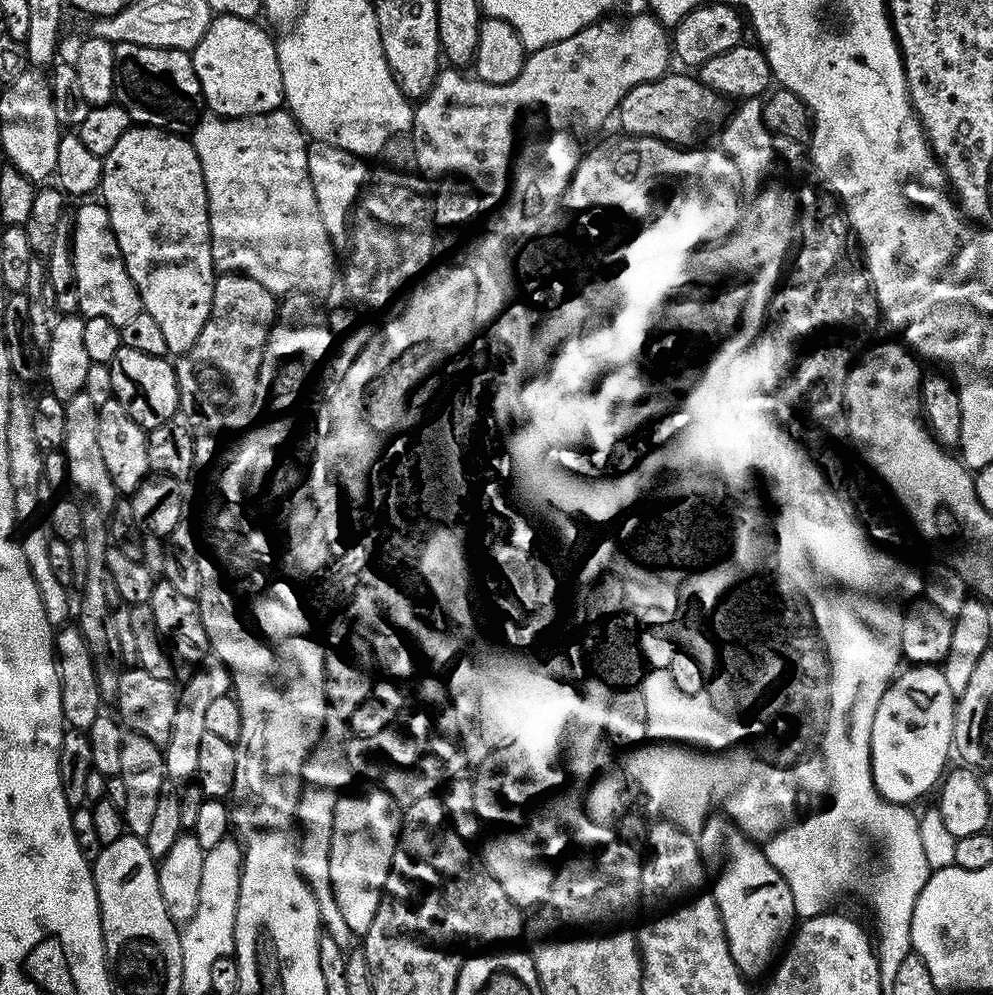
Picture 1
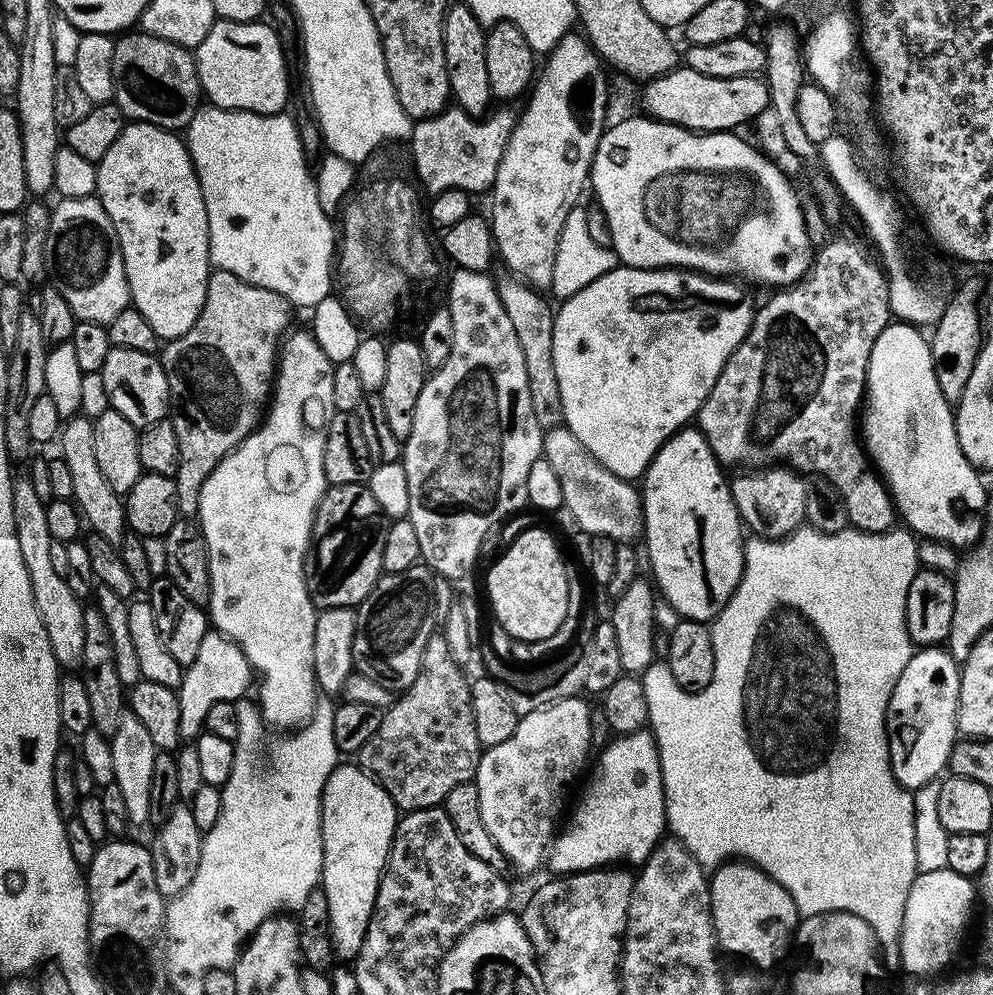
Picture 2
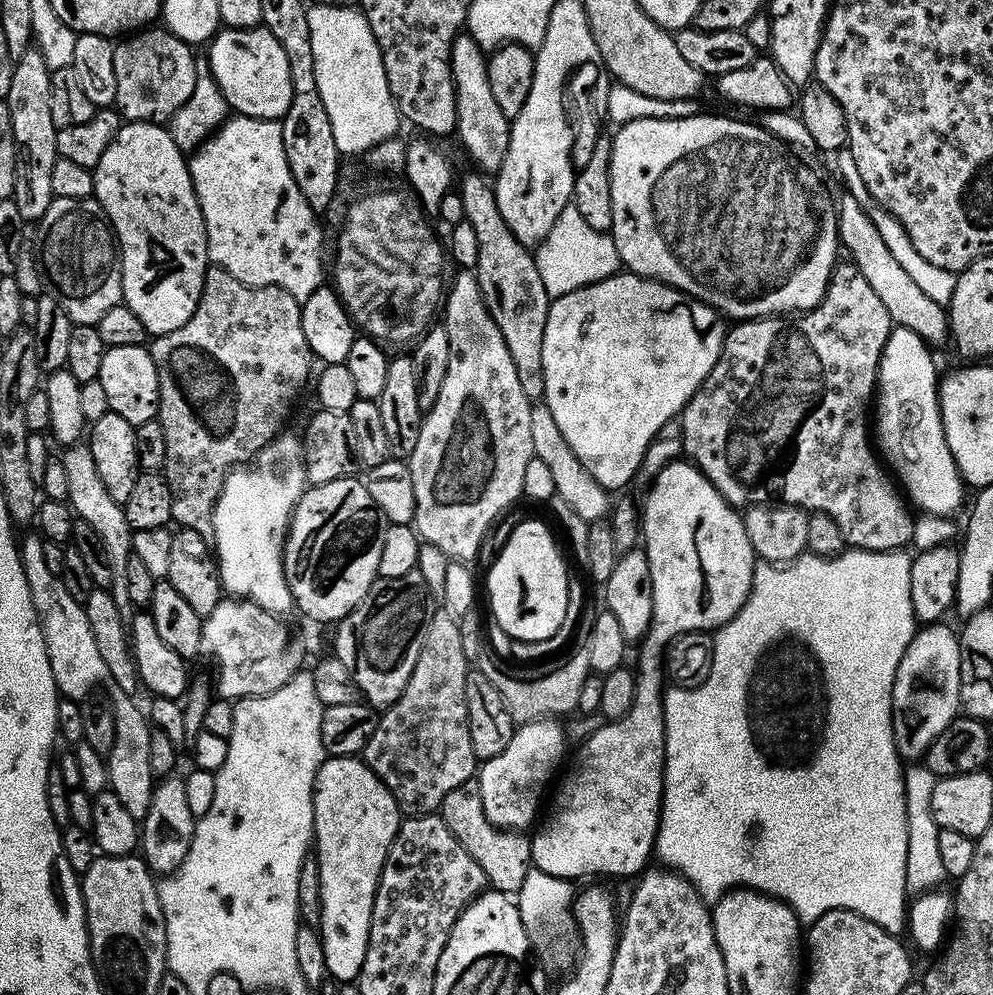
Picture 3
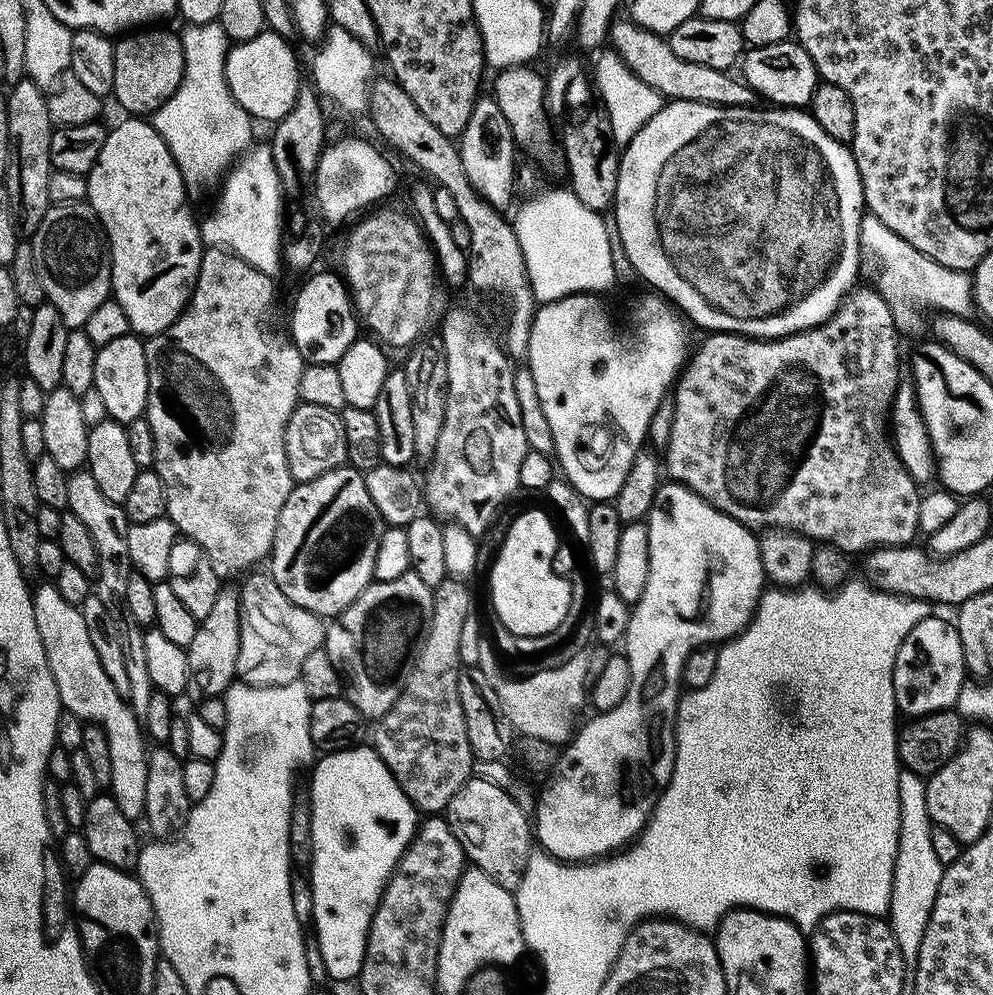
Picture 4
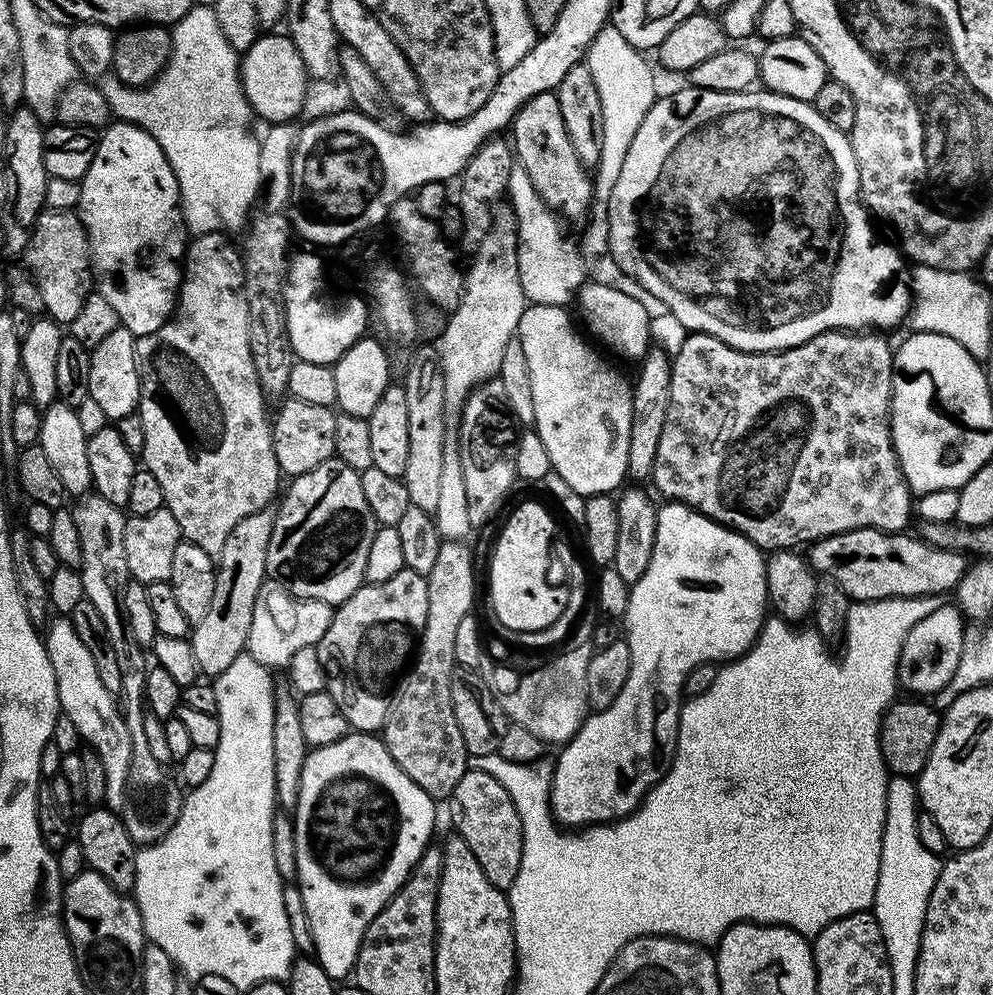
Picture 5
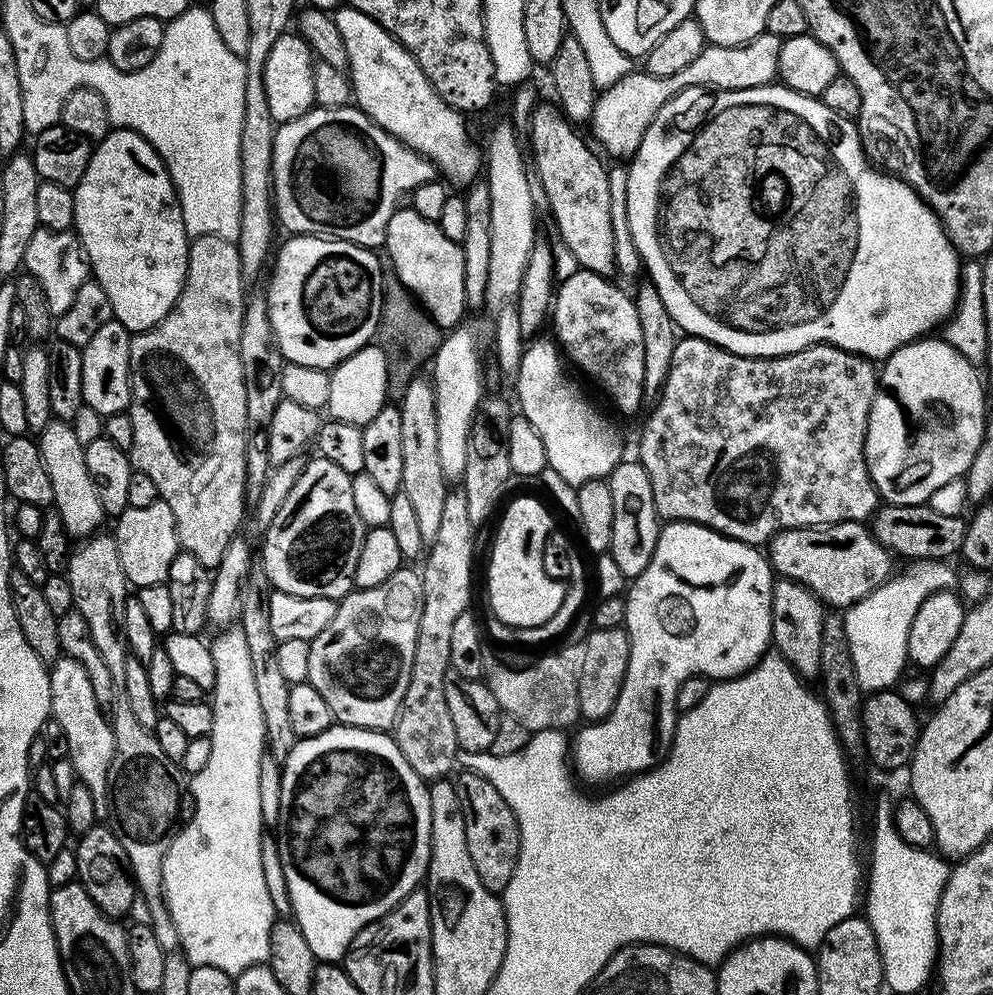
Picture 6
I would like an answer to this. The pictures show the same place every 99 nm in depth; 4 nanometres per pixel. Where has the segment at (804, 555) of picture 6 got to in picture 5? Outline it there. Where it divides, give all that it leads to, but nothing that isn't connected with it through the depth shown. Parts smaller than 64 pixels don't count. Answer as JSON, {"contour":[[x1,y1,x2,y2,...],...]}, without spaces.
{"contour":[[859,528,813,540,806,559,821,577,829,576,852,602,895,600,909,596,935,596,951,593,966,569,965,557,928,544,915,535]]}

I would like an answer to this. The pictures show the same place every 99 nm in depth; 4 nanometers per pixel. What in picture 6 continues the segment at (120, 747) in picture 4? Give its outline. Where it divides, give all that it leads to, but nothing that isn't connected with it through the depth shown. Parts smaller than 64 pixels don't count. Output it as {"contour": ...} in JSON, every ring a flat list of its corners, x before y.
{"contour":[[61,655,60,659,51,665,48,677,52,699,51,719,56,720,66,734,67,759,71,760,74,766,77,781,84,784,86,790,90,790,90,795,94,798,94,810,98,814,107,813,110,808,112,759,116,753,109,717,100,708,86,666,75,656]]}

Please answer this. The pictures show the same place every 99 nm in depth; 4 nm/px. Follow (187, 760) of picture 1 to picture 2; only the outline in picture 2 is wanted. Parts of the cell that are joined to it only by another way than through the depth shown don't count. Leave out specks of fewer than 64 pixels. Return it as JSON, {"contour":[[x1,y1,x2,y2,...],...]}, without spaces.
{"contour":[[210,630,206,638,202,638,198,655,194,662,186,665,184,677,178,689,178,730,181,741,192,742,204,731,206,710,214,706,214,702,237,701,244,692,254,684,252,665,244,657,244,651,236,643,223,636,221,632]]}

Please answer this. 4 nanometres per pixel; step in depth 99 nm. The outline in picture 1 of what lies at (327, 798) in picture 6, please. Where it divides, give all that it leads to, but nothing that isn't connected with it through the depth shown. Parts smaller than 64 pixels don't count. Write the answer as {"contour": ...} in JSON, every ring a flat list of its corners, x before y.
{"contour":[[375,786,365,788,368,788,365,792,348,790,337,795,330,842,330,895,336,899,336,908,345,926,357,934,368,932,370,922,374,922,392,865,398,831,398,812,394,801,387,792]]}

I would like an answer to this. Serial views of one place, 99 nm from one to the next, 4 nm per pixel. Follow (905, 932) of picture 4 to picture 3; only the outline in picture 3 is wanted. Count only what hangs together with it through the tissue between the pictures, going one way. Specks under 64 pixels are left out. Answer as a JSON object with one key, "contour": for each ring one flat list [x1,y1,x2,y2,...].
{"contour":[[912,762,904,768,904,797,906,798,906,886,909,893,923,894,945,883,942,870,942,853,938,851,940,828,934,822,930,810,930,798,934,798,937,776,922,762]]}

